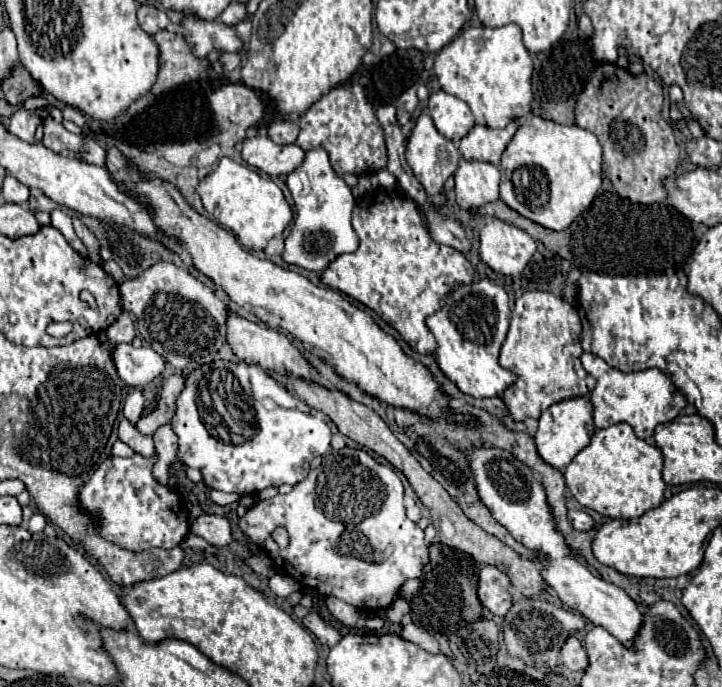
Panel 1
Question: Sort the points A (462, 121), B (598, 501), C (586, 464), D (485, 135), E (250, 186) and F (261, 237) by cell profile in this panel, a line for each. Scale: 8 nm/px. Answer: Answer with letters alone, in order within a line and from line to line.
A
B C
D
E F

